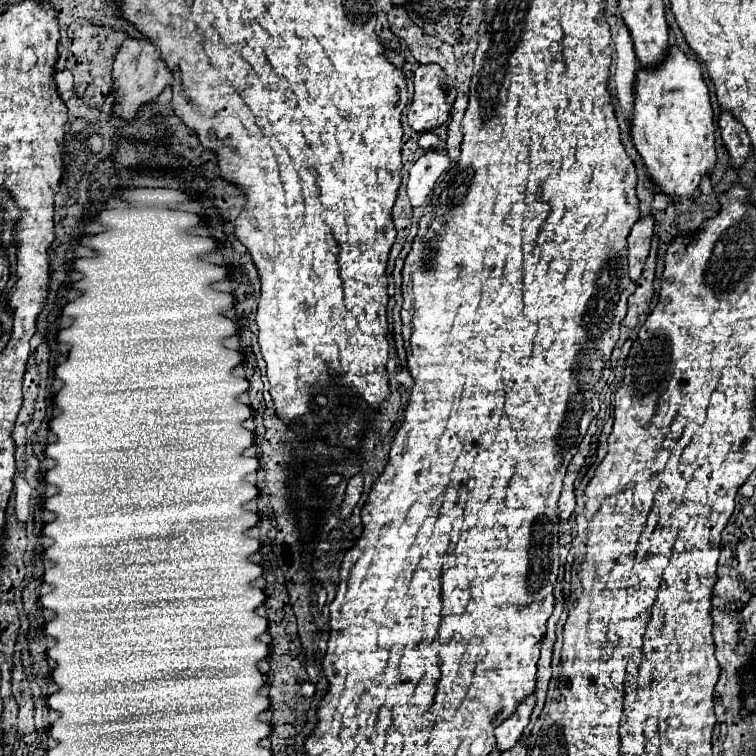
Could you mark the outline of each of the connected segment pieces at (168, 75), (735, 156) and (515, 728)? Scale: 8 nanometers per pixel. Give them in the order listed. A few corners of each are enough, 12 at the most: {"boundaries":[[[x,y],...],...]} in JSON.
{"boundaries":[[[126,37],[114,61],[114,113],[132,119],[172,71],[150,39]],[[728,113],[720,115],[724,147],[734,169],[750,153],[750,139],[742,123]],[[536,695],[518,703],[514,715],[496,727],[500,751],[514,747],[520,739]]]}

